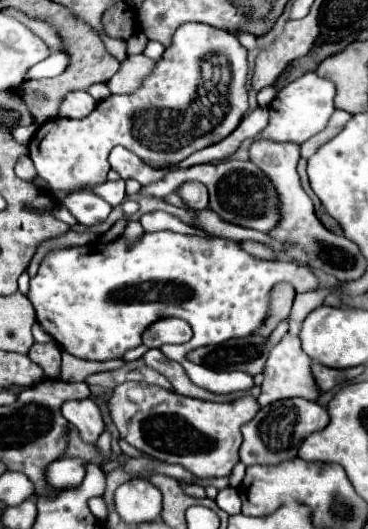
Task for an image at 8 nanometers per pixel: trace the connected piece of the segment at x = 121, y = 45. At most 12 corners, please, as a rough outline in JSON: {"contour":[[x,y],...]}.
{"contour":[[102,34],[108,52],[126,58],[126,40]]}

